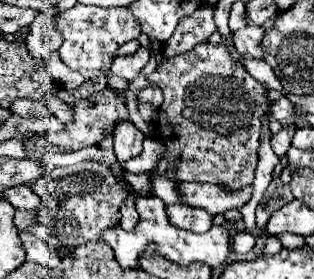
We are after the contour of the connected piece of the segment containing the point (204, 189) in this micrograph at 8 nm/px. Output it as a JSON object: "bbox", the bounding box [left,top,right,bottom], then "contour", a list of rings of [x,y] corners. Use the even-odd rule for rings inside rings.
{"bbox":[176,183,252,215],"contour":[[[178,183],[176,191],[180,193],[184,205],[190,207],[204,207],[212,215],[222,215],[228,209],[240,209],[244,207],[252,197],[252,187],[240,189],[240,191],[228,191],[224,193],[218,185],[208,183]]]}

